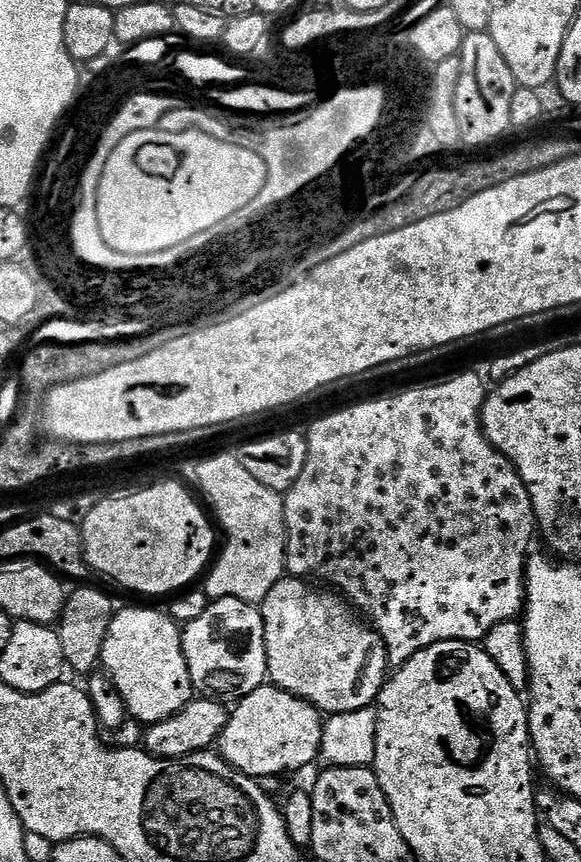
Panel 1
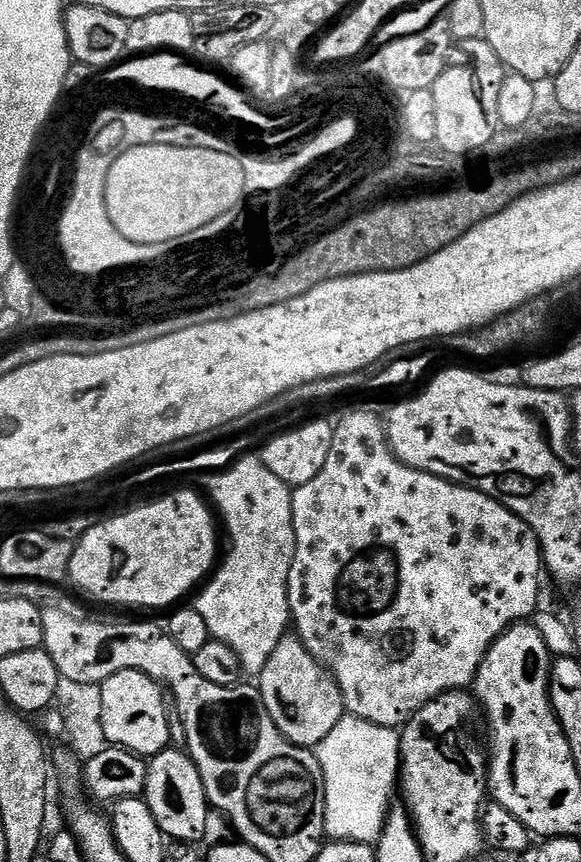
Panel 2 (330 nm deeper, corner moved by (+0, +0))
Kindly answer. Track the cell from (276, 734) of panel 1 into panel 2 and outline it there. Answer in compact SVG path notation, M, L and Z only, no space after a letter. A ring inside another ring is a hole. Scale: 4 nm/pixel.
M169 746L157 756L147 761L148 773L143 799L153 811L154 819L169 841L185 840L185 845L192 846L208 832L208 812L210 805L206 798L206 790L202 786L202 774L198 774L198 766L179 747Z

